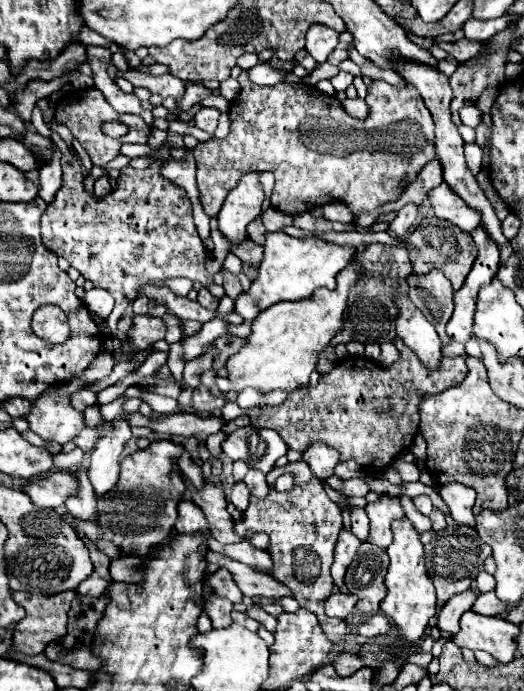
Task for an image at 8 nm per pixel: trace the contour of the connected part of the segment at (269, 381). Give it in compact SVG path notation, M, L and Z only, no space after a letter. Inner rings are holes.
M352 259L352 263L348 263L348 267L338 273L338 285L334 291L321 287L316 289L310 301L282 301L268 307L268 311L262 311L252 321L252 335L248 337L248 345L232 355L226 363L228 379L232 381L232 389L226 393L226 397L234 401L236 395L246 387L270 393L274 389L294 389L308 383L326 345L336 333L344 329L348 291L358 283L360 275L362 263L358 259Z

